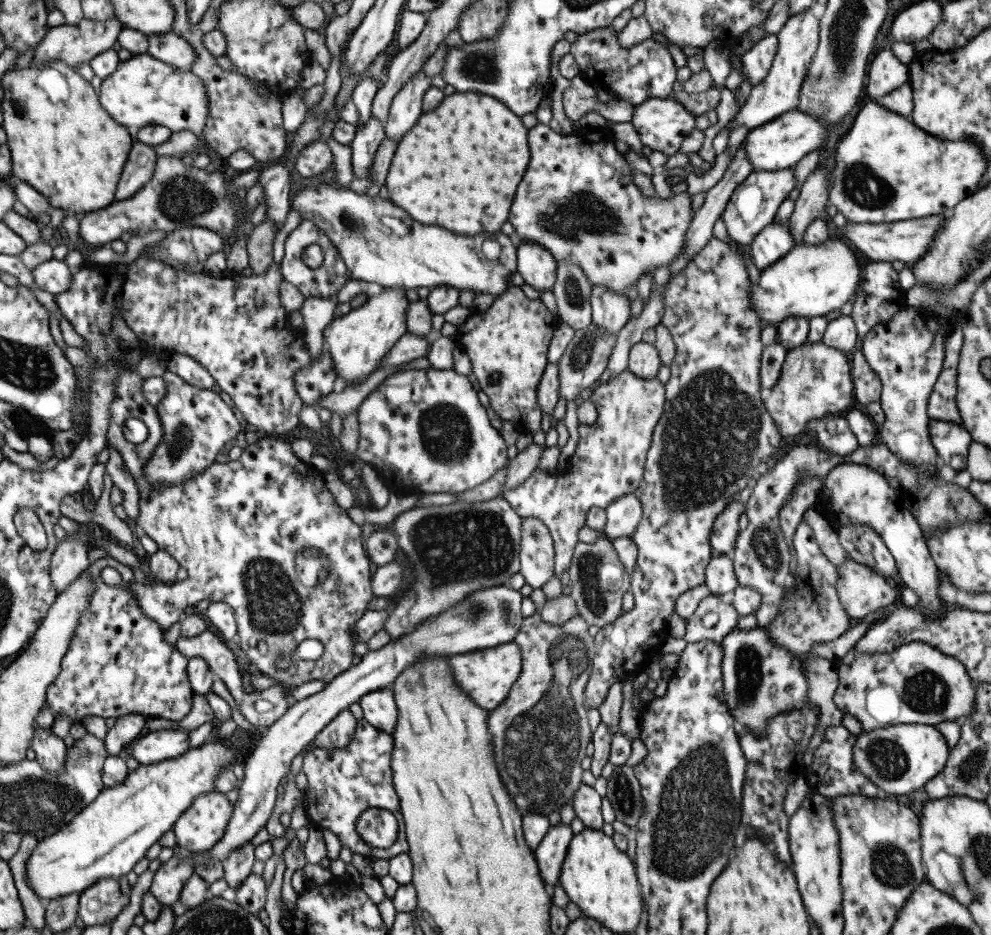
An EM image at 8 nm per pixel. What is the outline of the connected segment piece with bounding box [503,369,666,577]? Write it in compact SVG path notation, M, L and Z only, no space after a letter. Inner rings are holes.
M628 369L623 370L604 384L591 387L590 401L596 411L595 423L590 426L579 425L579 438L575 446L575 452L568 460L564 471L560 474L552 473L544 475L539 469L535 469L529 478L525 478L521 484L505 492L503 499L510 504L511 510L517 516L533 517L539 519L549 531L554 549L554 574L561 573L569 567L571 554L577 544L577 531L584 526L585 515L589 510L603 510L615 499L632 494L643 478L644 463L651 443L653 428L657 425L663 412L664 385L657 379L639 378Z

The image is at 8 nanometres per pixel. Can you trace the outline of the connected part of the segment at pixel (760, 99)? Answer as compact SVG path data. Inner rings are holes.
M806 9L803 14L795 14L785 21L785 24L776 34L776 53L767 76L759 84L750 88L746 101L731 119L732 124L725 126L728 132L739 124L750 129L761 126L776 119L777 116L783 115L784 112L796 108L798 90L807 76L807 70L818 45L818 24L819 21L809 12L809 9Z

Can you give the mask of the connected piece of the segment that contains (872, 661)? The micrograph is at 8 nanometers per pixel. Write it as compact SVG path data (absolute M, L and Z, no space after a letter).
M921 641L899 645L891 652L865 654L854 652L852 647L836 661L838 685L832 701L842 713L851 713L862 726L862 732L885 728L894 724L928 724L934 726L946 720L958 722L974 711L973 682L964 664Z

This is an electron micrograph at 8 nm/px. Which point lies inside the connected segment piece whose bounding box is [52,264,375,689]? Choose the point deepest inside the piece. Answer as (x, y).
(262, 534)

